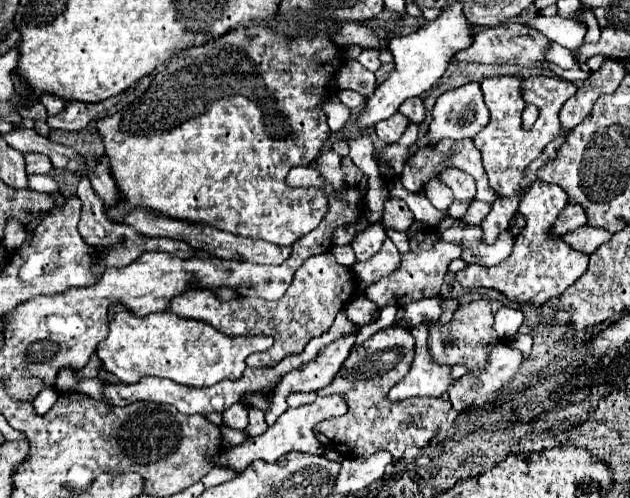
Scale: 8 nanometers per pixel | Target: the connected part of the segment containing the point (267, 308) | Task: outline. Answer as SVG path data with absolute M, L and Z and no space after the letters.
M322 253L304 261L304 265L296 271L292 285L278 301L240 297L240 301L224 305L224 301L216 301L212 293L200 293L200 289L190 289L186 293L176 295L170 301L172 305L168 305L168 311L184 319L210 323L212 327L228 336L272 335L274 337L272 349L248 357L248 367L270 367L280 363L288 355L302 353L310 339L326 333L334 323L338 311L344 307L344 293L346 301L352 297L352 293L356 293L356 279L352 281L352 271L348 267L338 265L332 253Z

